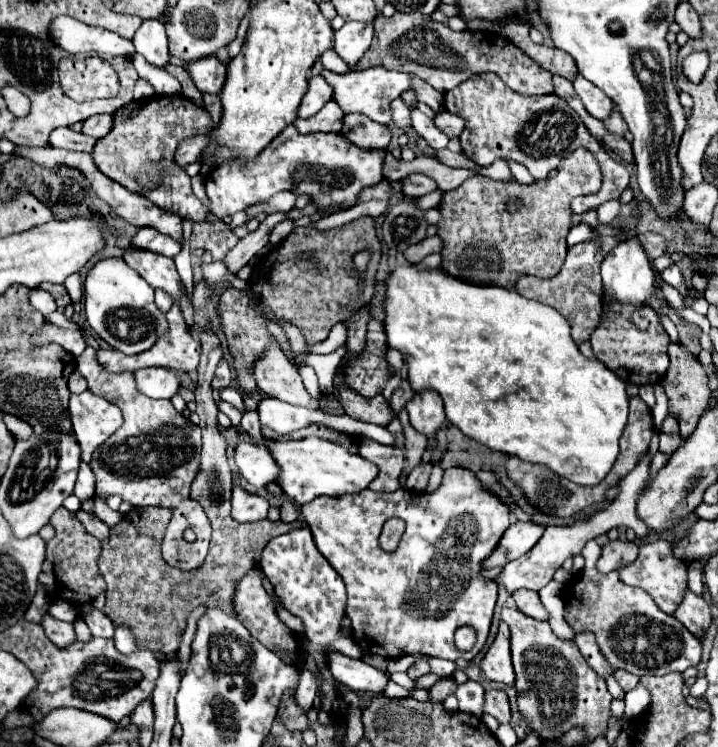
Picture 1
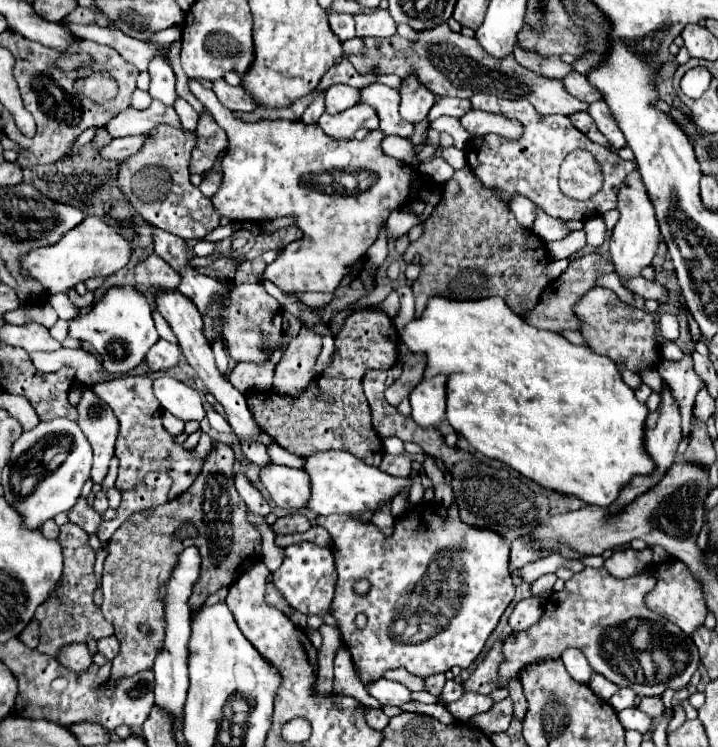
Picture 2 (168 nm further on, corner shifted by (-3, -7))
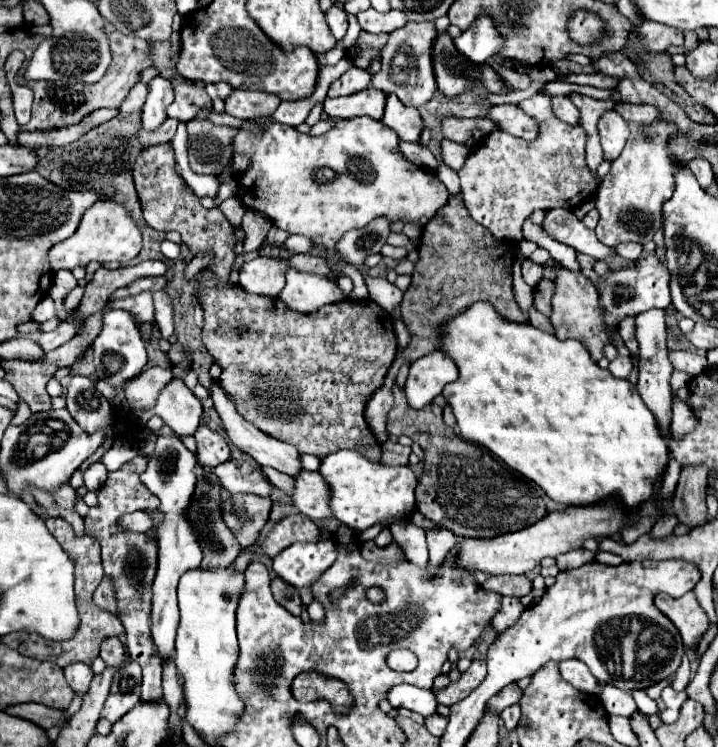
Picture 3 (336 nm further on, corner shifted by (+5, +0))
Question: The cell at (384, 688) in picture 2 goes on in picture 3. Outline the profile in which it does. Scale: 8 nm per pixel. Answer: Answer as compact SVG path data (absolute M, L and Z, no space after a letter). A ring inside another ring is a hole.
M396 685L388 693L388 701L394 709L404 707L410 711L416 711L422 717L430 717L436 713L438 701L432 691L414 687L414 685Z

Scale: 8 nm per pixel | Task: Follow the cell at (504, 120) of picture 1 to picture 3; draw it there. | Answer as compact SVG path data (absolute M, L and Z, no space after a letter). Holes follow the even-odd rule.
M542 93L534 95L532 99L524 99L522 111L538 119L538 123L540 123L538 139L524 141L514 135L494 131L468 155L464 167L458 171L462 199L464 199L464 205L470 213L470 217L476 223L480 223L482 227L486 227L500 241L514 241L514 243L522 241L522 223L524 223L524 219L528 219L528 215L532 215L532 211L536 211L536 209L550 211L556 207L570 209L572 205L576 209L586 199L594 199L594 195L598 191L598 185L594 183L594 177L588 171L586 161L584 161L586 133L584 133L582 125L572 127L572 125L562 123L558 117L554 117L554 113L550 109L550 97L542 95Z

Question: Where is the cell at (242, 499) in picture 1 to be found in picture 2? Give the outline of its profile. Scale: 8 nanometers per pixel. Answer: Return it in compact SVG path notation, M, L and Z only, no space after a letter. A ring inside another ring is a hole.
M240 472L234 476L234 482L236 482L236 490L240 494L240 498L244 500L244 504L258 516L266 516L270 512L270 506L268 502L262 498L262 494L248 482L248 478Z

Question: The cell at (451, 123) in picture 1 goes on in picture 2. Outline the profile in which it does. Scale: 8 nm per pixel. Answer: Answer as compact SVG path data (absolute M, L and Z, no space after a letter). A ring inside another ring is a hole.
M470 110L460 118L460 122L470 136L486 136L490 132L496 132L506 138L518 138L522 134L522 126L516 120L482 110Z

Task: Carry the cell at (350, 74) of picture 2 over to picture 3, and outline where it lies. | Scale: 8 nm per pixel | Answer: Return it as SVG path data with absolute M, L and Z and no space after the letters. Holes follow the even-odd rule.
M234 89L232 95L226 99L226 113L238 119L258 119L272 115L278 105L280 99L276 95Z

